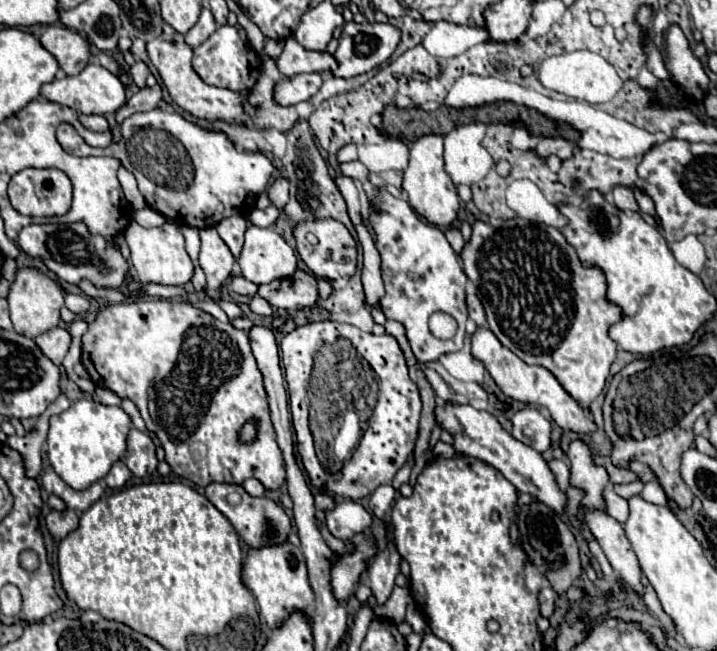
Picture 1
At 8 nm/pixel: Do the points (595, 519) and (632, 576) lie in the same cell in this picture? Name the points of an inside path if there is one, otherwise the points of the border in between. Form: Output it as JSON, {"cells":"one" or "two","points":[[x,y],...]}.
{"cells":"one","points":[[619,547]]}

